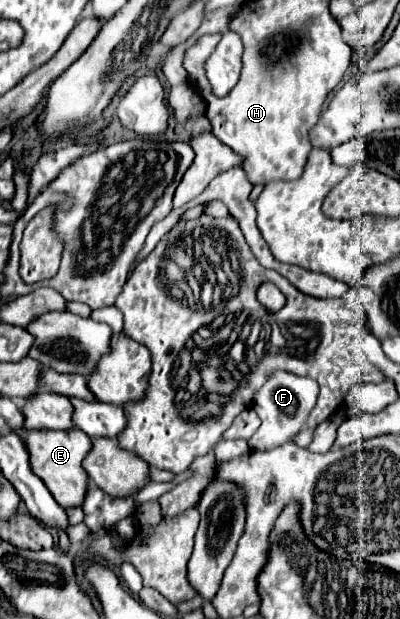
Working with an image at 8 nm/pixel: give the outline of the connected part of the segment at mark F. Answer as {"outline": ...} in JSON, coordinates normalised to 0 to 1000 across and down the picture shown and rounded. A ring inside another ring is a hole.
{"outline":[[[683,601],[668,620],[638,637],[633,659],[653,675],[653,688],[620,712],[630,727],[673,727],[733,714],[733,708],[758,695],[773,666],[793,649],[798,624],[778,611],[728,607],[723,601]]]}

